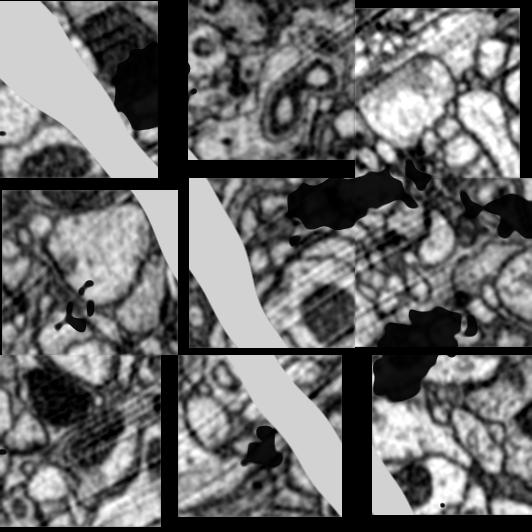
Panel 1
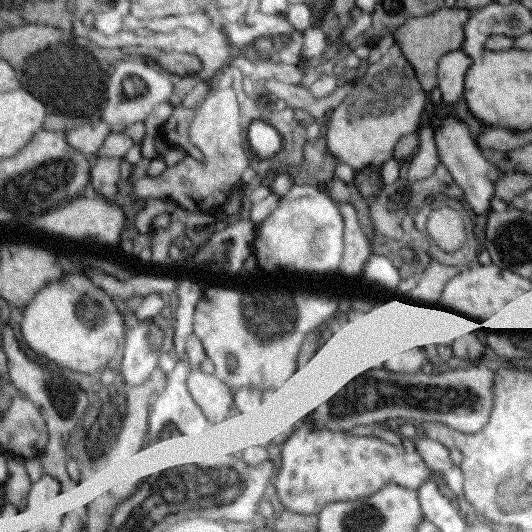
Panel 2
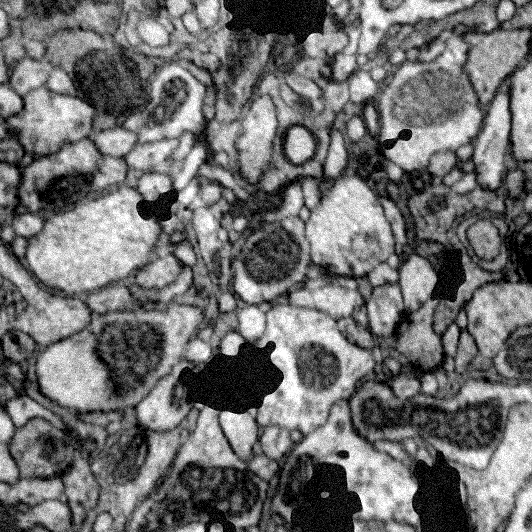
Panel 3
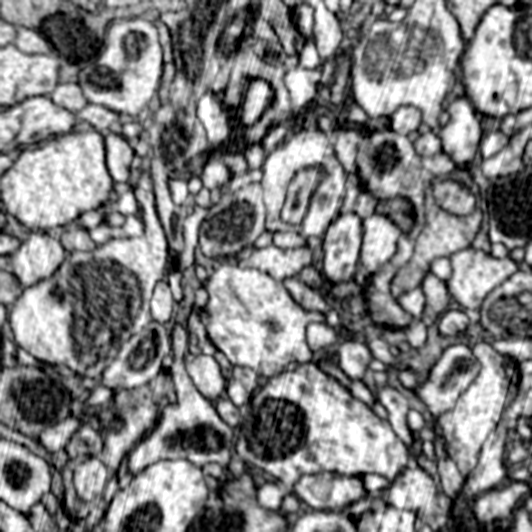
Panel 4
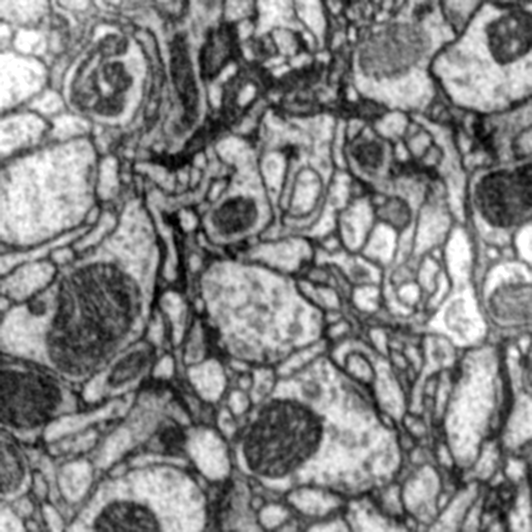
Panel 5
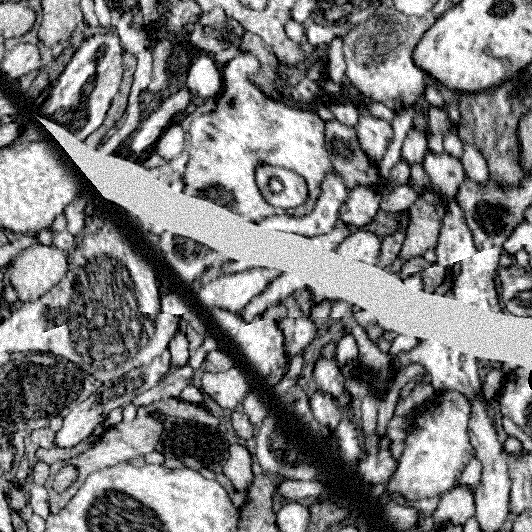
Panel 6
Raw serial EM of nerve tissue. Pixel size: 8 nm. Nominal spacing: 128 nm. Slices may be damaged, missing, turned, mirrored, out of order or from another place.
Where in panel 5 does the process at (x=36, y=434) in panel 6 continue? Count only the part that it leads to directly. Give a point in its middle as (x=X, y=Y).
(x=81, y=444)

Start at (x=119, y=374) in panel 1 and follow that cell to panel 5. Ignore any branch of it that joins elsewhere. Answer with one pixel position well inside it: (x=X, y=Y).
(x=156, y=333)

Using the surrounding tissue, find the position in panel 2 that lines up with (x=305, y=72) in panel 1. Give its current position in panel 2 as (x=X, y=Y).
(x=245, y=120)

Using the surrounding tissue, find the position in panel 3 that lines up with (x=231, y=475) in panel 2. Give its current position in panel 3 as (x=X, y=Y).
(x=244, y=483)

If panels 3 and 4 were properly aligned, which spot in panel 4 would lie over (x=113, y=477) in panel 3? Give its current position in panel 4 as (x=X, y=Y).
(x=101, y=430)

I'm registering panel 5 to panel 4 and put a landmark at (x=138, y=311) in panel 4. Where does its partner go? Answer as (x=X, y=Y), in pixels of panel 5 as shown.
(x=134, y=317)

